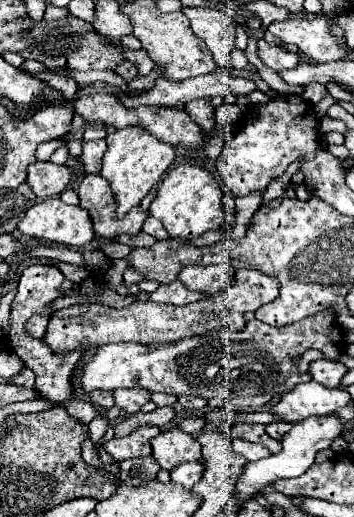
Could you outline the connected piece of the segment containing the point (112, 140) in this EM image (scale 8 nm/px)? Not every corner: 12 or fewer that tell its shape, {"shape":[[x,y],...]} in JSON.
{"shape":[[138,126],[108,134],[100,176],[122,218],[168,170],[174,146]]}

